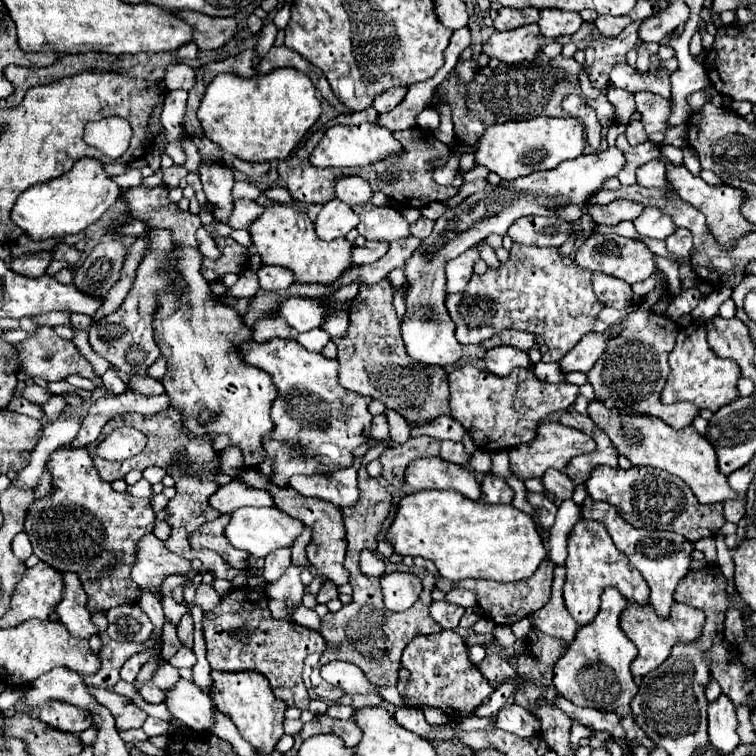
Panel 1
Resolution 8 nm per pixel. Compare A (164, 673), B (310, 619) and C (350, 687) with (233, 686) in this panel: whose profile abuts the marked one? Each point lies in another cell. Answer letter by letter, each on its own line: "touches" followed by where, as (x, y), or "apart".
A: apart
B: apart
C: apart

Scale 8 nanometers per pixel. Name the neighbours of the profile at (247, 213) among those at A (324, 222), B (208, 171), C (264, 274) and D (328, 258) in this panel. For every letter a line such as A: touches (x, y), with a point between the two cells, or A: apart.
A: apart
B: touches (231, 212)
C: apart
D: touches (256, 218)

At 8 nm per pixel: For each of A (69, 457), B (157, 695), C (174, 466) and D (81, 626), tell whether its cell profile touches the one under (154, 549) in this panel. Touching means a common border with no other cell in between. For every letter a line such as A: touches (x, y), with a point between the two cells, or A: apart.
A: touches (135, 560)
B: apart
C: touches (175, 553)
D: apart

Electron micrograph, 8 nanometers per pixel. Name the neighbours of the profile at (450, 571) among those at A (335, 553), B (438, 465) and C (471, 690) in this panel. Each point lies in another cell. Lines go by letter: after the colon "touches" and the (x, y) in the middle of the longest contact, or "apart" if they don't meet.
A: apart
B: touches (448, 489)
C: apart

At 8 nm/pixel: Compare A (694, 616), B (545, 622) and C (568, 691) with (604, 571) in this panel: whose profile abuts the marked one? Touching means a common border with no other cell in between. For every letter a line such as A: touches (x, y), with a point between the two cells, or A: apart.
A: touches (638, 602)
B: touches (563, 598)
C: touches (599, 601)

